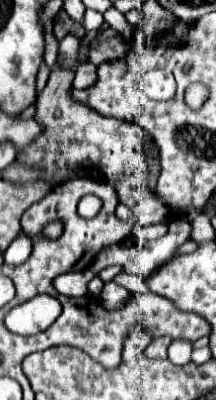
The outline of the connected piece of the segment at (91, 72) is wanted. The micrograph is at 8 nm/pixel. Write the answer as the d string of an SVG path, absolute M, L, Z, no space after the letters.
M80 62L80 66L76 66L72 86L78 90L86 90L88 86L92 86L92 82L96 82L96 66L90 62Z

